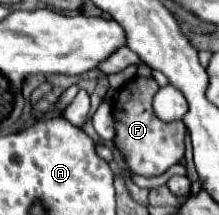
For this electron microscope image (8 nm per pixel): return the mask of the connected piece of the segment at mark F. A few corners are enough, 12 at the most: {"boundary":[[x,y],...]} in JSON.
{"boundary":[[135,76],[111,104],[125,166],[159,176],[185,156],[185,124],[151,112],[157,82]]}

